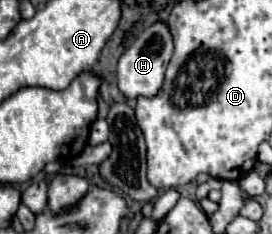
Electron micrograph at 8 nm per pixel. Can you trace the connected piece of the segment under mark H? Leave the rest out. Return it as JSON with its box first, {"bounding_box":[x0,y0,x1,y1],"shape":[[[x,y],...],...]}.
{"bounding_box":[118,21,172,99],"shape":[[[158,21],[146,31],[142,31],[118,61],[118,89],[122,91],[122,95],[128,99],[154,97],[162,87],[164,71],[170,57],[172,57],[172,35],[168,27]]]}

